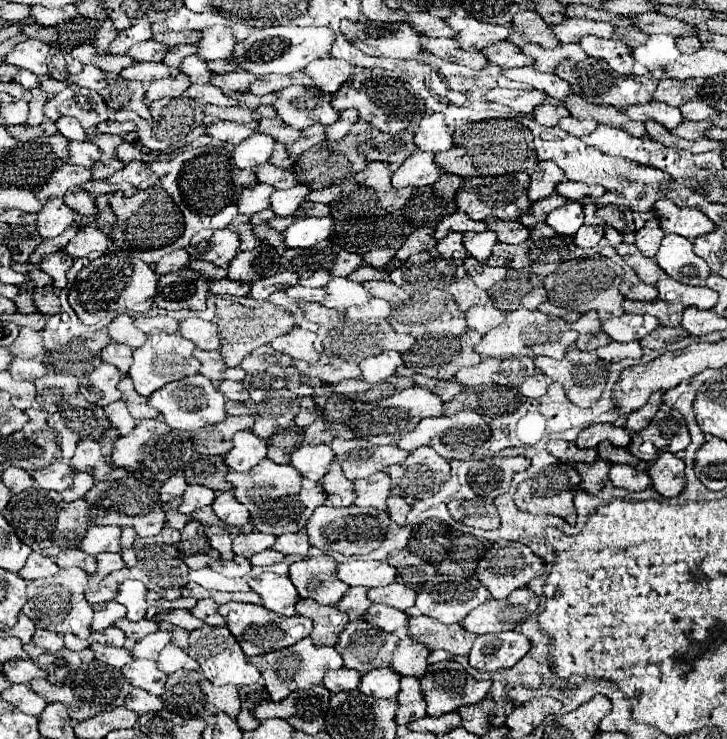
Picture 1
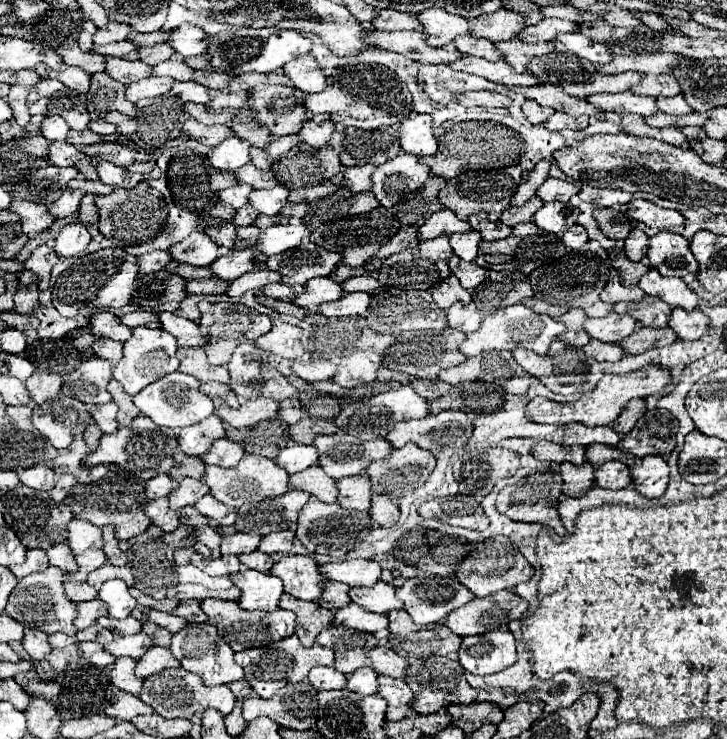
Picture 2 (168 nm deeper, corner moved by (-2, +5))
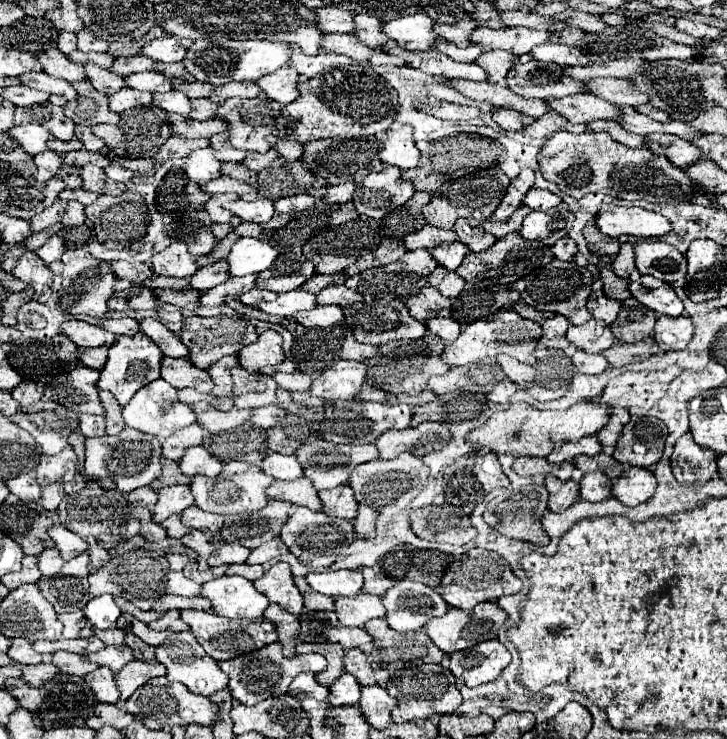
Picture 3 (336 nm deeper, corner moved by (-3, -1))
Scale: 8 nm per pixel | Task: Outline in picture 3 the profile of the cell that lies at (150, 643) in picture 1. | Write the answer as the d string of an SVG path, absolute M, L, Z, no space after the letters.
M121 644L121 646L105 646L103 650L99 650L95 654L87 654L85 658L87 658L87 662L95 662L99 666L107 666L113 672L117 672L127 662L133 660L133 654L131 654L131 650L127 650L127 646Z

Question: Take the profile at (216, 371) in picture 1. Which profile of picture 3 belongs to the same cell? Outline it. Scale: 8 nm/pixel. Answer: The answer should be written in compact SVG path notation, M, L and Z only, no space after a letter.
M163 358L161 378L173 388L195 388L199 392L211 392L211 378L207 370L191 366L185 358Z

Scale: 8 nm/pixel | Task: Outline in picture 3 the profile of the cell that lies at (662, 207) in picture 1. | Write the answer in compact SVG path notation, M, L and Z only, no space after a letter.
M601 204L595 226L607 238L617 236L663 236L671 230L671 222L657 212L649 212L637 206L617 206L617 204Z

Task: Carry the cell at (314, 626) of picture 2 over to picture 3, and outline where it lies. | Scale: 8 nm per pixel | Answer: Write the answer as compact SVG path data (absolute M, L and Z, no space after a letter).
M269 604L267 612L263 614L265 620L275 624L279 644L283 646L283 656L291 658L295 654L295 644L297 644L297 634L299 634L299 618L293 614L287 614L281 606Z

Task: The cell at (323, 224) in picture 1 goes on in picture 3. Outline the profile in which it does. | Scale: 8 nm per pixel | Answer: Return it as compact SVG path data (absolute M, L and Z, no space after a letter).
M239 238L231 246L231 252L225 258L225 262L229 264L231 276L247 276L267 270L277 256L279 256L277 248L267 240Z

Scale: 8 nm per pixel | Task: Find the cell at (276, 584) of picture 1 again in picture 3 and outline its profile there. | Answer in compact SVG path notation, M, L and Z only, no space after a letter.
M221 576L201 586L201 596L213 606L213 614L223 618L261 618L269 606L253 582L241 576Z

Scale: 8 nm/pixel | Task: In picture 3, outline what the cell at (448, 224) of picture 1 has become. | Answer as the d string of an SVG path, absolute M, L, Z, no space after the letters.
M423 226L421 230L409 234L403 238L403 246L407 250L417 250L417 248L435 248L441 242L455 242L455 232L453 230L439 230L435 226Z

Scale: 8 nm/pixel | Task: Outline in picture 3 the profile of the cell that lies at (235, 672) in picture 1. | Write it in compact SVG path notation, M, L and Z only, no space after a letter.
M191 632L169 634L167 640L157 646L155 660L167 668L167 680L185 684L193 694L211 696L213 692L227 686L227 674L223 674L219 670L219 664L203 652L203 648L199 646L199 642L195 642L195 636Z

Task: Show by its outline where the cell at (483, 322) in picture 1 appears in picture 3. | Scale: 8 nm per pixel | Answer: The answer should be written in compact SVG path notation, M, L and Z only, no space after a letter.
M429 318L425 322L425 326L431 334L435 334L441 340L447 340L447 342L453 342L459 336L459 330L461 330L461 324L455 322L453 318Z

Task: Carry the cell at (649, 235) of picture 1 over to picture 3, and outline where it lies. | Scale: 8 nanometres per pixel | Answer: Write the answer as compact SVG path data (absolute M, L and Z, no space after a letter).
M625 242L621 244L621 250L619 254L615 256L613 260L613 272L619 276L619 278L627 278L633 270L635 270L635 264L633 264L633 244L631 242Z

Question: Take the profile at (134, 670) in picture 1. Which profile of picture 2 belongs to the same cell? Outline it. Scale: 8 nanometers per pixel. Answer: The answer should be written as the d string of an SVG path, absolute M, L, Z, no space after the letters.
M118 658L110 668L112 668L112 684L122 688L124 692L130 692L130 694L138 694L142 690L142 684L144 684L144 678L136 676L134 670L136 670L136 660L130 660L130 658Z

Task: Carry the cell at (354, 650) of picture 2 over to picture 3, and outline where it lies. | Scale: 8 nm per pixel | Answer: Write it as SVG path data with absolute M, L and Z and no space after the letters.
M323 642L323 644L295 644L295 652L301 654L301 652L319 652L327 658L327 668L323 672L317 674L317 682L323 684L323 686L331 686L331 682L335 682L335 678L339 678L339 674L343 674L343 654L345 650L339 646L339 644L329 644L329 642Z

